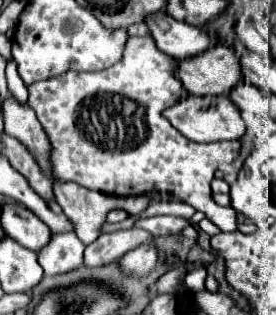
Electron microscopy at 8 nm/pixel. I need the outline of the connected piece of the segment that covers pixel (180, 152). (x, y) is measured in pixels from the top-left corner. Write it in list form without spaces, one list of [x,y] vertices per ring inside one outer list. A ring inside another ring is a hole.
[[[129,37],[125,55],[119,63],[97,73],[63,73],[59,77],[39,81],[29,87],[29,107],[35,111],[39,123],[51,139],[51,163],[55,177],[61,181],[75,181],[87,189],[117,197],[135,197],[147,191],[175,193],[181,201],[203,211],[221,231],[235,231],[235,209],[219,207],[213,199],[211,179],[219,165],[233,163],[239,157],[239,141],[219,143],[195,143],[185,139],[165,117],[163,109],[175,105],[183,97],[189,97],[183,83],[177,79],[177,59],[159,51],[153,37]]]

